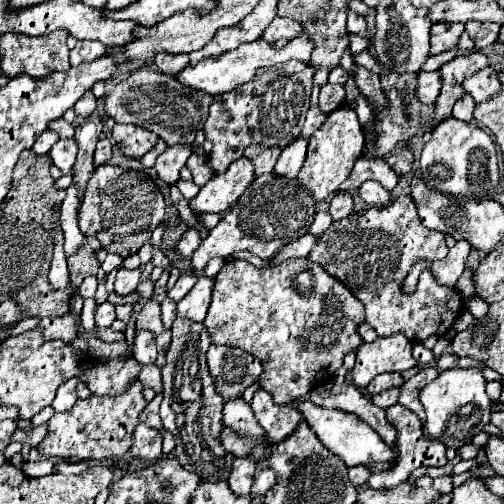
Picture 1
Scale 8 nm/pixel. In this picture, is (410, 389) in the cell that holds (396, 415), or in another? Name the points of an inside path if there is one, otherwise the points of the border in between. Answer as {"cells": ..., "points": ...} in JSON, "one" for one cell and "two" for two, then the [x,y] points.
{"cells":"two","points":[[398,403],[401,404],[401,406],[405,406],[405,408],[412,410],[419,417],[419,420],[421,420],[423,426]]}

